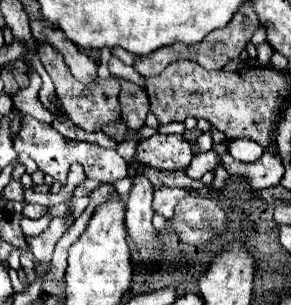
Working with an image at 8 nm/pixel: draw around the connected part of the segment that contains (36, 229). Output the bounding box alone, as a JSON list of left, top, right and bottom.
[20,213,53,239]

